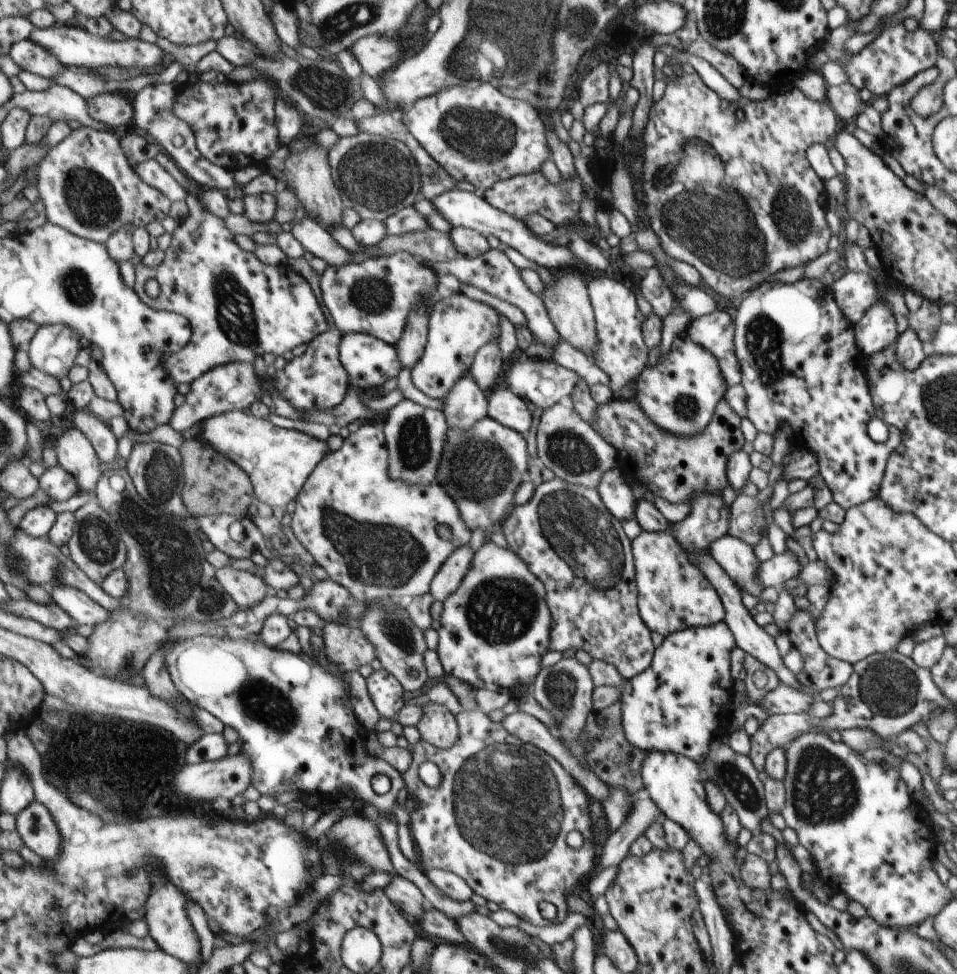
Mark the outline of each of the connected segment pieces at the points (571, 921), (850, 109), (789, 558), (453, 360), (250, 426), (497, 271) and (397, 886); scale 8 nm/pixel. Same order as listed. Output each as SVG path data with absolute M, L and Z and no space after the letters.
M575 913L572 918L568 918L568 922L562 922L559 925L538 927L521 921L517 928L521 932L531 937L536 937L551 946L552 944L563 943L568 940L582 924L587 924L588 921L584 914Z
M851 83L841 86L827 86L826 102L845 124L862 112L866 105L860 97L860 90Z
M786 548L783 554L775 555L759 567L759 582L766 587L779 588L783 582L795 578L801 570L798 558Z
M461 292L438 300L429 314L427 344L420 361L412 368L412 383L426 396L442 399L453 384L469 372L475 353L494 337L499 338L498 312L471 300Z
M242 410L217 415L202 423L198 437L215 450L234 459L255 484L257 502L285 509L303 492L315 471L330 455L328 442L312 438L300 430L286 430L266 418L256 418Z
M502 247L496 250L488 250L477 258L467 258L459 255L455 260L442 263L426 263L432 271L440 275L453 275L460 283L474 286L504 302L508 302L519 308L527 321L527 328L534 336L534 344L524 354L526 357L551 360L552 350L562 339L555 330L552 320L549 318L547 309L541 300L540 294L534 294L522 280L521 270L516 268L502 252Z
M388 870L388 873L392 874L392 880L382 890L392 902L396 903L396 906L402 908L404 914L408 914L408 917L421 917L426 910L426 906L420 890L412 882L399 876L393 870Z

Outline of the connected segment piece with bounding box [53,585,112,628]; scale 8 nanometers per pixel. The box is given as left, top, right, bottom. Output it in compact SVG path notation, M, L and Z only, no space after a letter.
M57 585L53 598L80 625L90 625L96 628L111 618L110 610L74 586Z

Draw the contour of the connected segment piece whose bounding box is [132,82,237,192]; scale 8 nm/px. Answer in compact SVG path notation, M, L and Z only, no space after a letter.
M153 83L145 87L139 93L132 96L135 106L136 125L149 133L152 138L158 141L159 146L168 153L179 168L190 178L190 180L203 188L219 189L224 192L235 190L236 178L234 171L226 169L224 166L213 164L197 146L197 137L194 130L175 112L178 91L175 83Z

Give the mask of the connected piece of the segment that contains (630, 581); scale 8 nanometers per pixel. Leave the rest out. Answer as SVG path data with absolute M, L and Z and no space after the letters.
M556 478L551 483L543 482L542 485L535 488L532 499L526 505L517 505L516 509L512 510L511 514L508 514L507 522L504 522L500 532L504 533L508 544L513 546L515 554L527 564L531 572L540 578L544 584L546 592L545 602L551 617L550 645L548 646L550 651L561 653L570 649L573 651L584 651L593 659L599 659L612 664L624 680L635 678L652 666L652 654L655 654L654 644L650 640L650 629L643 620L640 620L641 614L638 606L639 590L638 584L635 582L631 540L623 532L622 522L614 518L606 509L596 489L572 485L565 481L563 482L560 478Z

